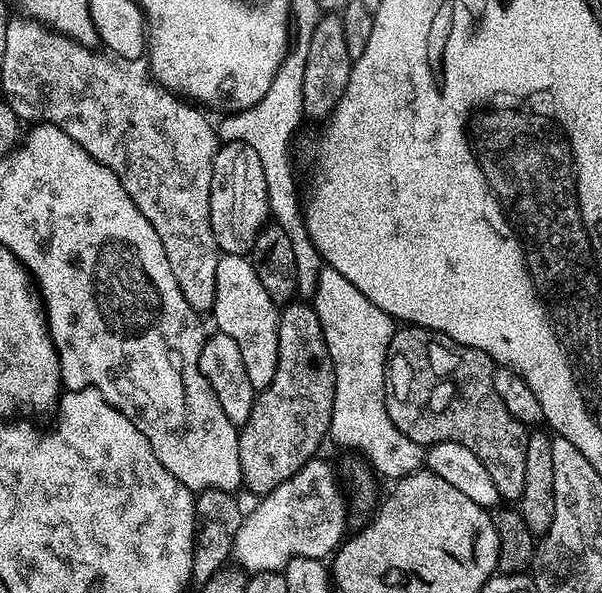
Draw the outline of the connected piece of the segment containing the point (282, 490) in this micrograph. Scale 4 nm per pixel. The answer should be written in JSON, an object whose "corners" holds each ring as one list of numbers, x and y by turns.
{"corners":[[314,458,307,461,307,463,299,469,290,480,284,480,278,488,271,490,266,496,260,497,260,499,256,501,257,505,255,505,250,512,248,509,247,515,242,519,241,525,239,526,239,534,235,534,235,542,233,543,233,553,231,556,235,561,236,567,244,568,246,573,249,574,255,572,280,572,287,566,287,562,291,562,295,558,315,558,316,560,325,560,326,558,332,557,337,549,341,547,343,537,346,535,345,496,341,493,340,486,337,485,337,476,333,473,332,466,329,465,327,461,321,459,322,458]]}

